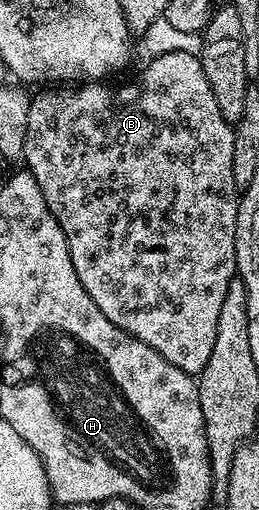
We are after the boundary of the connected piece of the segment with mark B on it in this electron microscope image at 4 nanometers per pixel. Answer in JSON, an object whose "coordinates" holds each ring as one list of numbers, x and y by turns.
{"coordinates":[[179,52,178,54,153,56,147,62,149,64,133,80,128,80,125,84,118,85,117,88,108,84,112,82,84,82,79,86,61,87,64,88,61,92,37,91,40,93,35,93,30,102,30,119,26,122,26,142,24,143,22,160,23,163,28,163,25,164,26,170,34,178,34,182,38,182,38,186,42,190,42,198,46,198,46,206,50,206,50,214,54,214,58,226,62,226,62,230,66,234,66,246,70,250,70,262,74,262,78,282,82,282,86,294,90,294,90,298,94,298,94,306,98,306,98,310,102,310,102,314,106,314,106,318,110,318,110,322,114,322,114,326,118,326,126,334,146,342,146,346,158,350,158,354,162,354,162,358,166,358,166,362,170,362,188,376,196,378,199,377,201,370,206,366,206,361,210,358,210,350,214,350,214,338,218,334,218,318,222,311,222,302,226,299,226,290,230,286,230,282,237,279,238,276,236,271,236,227,238,226,241,193,234,182,234,138,236,134,233,125,228,124,226,118,222,118,222,110,218,110,214,90,210,90,210,82,206,82,206,70,202,70,202,62,199,56]]}

